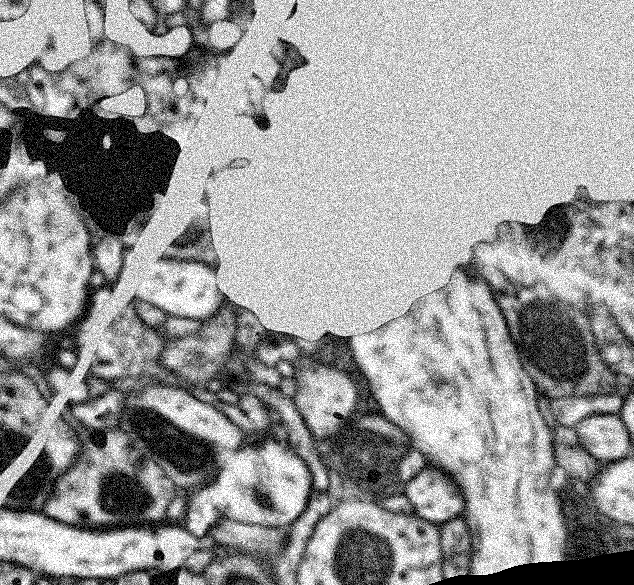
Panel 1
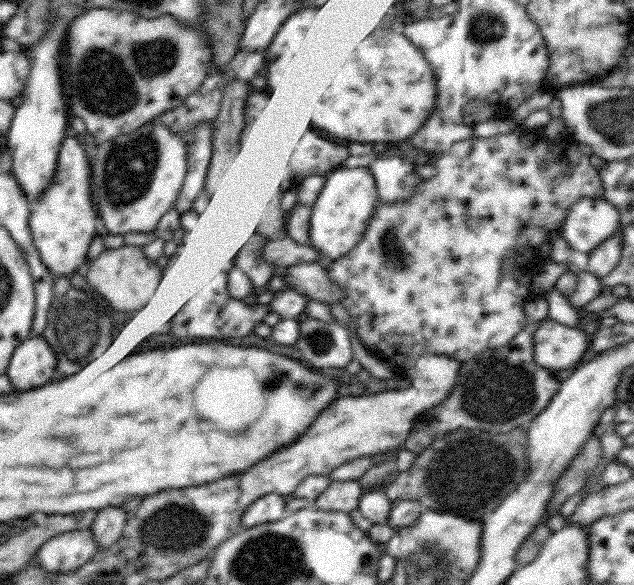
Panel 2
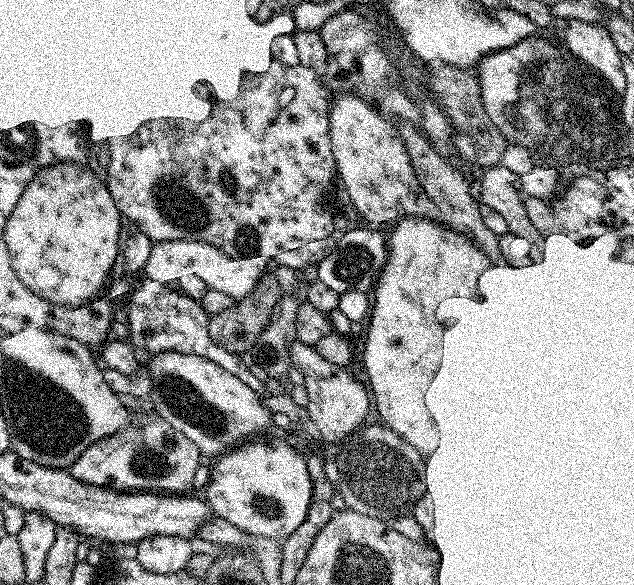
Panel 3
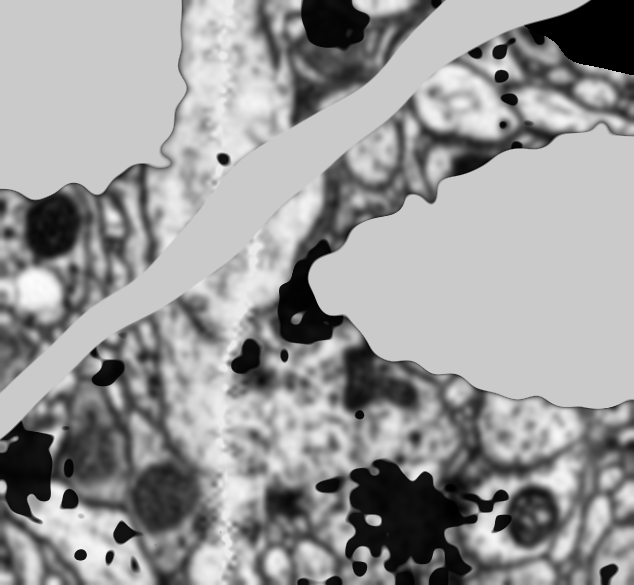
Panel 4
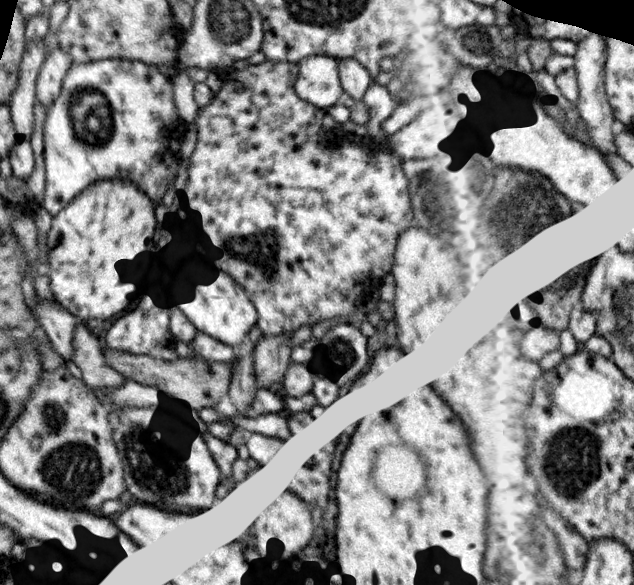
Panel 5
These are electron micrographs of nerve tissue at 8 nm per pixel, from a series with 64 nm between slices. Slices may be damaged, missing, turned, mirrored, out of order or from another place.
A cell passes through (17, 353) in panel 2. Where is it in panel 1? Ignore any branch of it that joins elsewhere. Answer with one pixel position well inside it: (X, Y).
(437, 497)

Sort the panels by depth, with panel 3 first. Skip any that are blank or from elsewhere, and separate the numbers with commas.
3, 1, 4, 5, 2

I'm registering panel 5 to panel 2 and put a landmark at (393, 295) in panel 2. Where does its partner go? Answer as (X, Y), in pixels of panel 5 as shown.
(298, 264)

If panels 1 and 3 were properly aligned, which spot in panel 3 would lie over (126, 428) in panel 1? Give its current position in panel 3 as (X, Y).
(162, 398)

